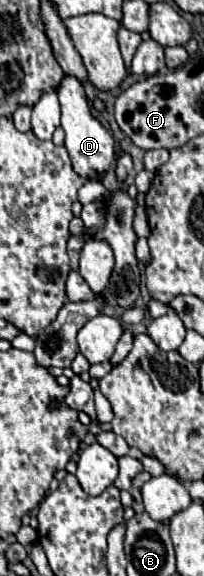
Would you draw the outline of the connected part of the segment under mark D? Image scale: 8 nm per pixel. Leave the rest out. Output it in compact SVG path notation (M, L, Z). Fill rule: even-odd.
M65 76L57 88L59 102L61 102L61 128L65 130L65 148L69 150L69 158L73 162L73 168L77 174L101 180L105 170L111 166L111 160L115 158L113 150L113 138L103 128L103 124L91 116L91 108L83 90L83 84L71 76Z

